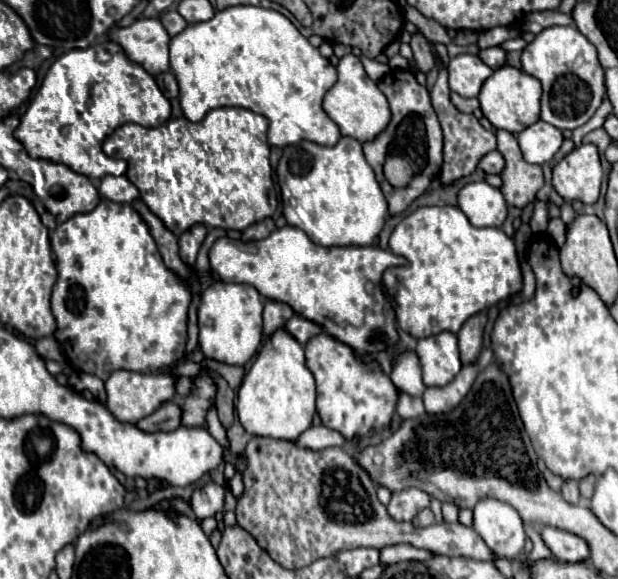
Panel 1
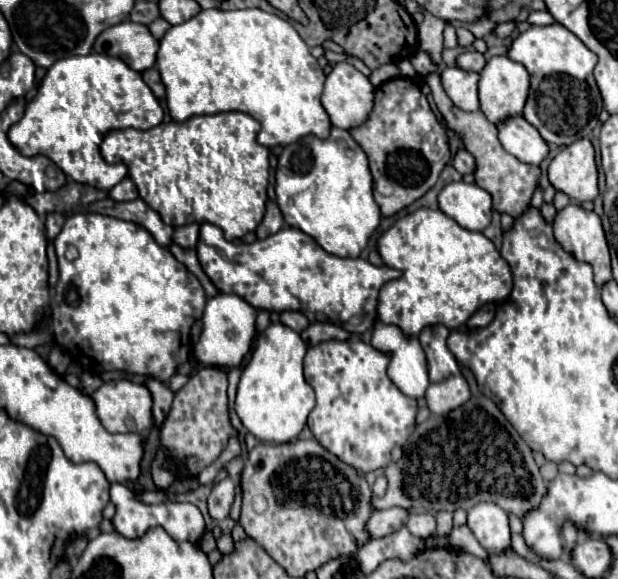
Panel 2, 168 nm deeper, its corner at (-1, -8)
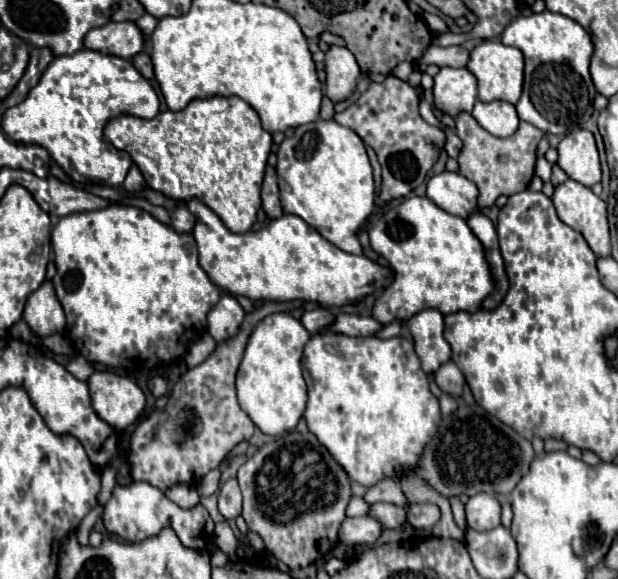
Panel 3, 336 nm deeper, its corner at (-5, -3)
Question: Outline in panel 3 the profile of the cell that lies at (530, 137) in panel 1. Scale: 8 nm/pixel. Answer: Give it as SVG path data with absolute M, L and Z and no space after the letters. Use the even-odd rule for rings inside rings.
M494 100L494 102L476 102L472 116L476 118L476 122L488 130L494 136L512 136L512 132L516 132L520 118L516 116L516 108L508 102L502 100Z

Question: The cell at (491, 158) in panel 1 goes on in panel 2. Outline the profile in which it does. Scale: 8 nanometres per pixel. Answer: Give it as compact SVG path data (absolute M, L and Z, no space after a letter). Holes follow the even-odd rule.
M458 151L454 155L454 169L460 173L474 173L476 171L476 159L468 151Z

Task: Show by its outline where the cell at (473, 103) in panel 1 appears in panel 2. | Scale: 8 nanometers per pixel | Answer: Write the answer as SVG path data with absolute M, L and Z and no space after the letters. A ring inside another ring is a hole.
M428 73L428 75L418 75L420 81L428 83L432 89L432 97L442 113L442 117L446 119L446 123L456 131L456 135L462 137L464 147L468 149L468 153L472 153L476 157L476 185L486 189L492 195L492 203L494 203L494 211L498 213L506 213L510 217L520 217L532 201L534 191L540 187L540 167L534 165L526 165L516 161L516 157L512 157L500 143L498 139L498 129L484 117L482 111L462 111L460 107L456 107L450 97L446 95L446 91L442 89L442 81L438 73Z

